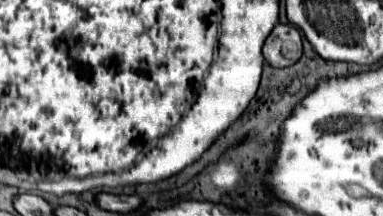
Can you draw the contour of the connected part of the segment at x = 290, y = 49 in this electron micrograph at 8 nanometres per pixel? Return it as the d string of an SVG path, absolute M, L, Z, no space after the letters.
M276 25L264 43L264 57L272 67L290 67L302 55L302 37L294 25Z

